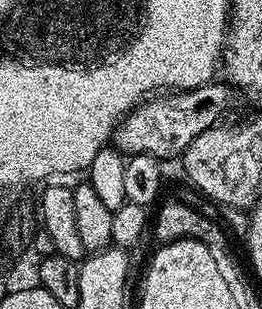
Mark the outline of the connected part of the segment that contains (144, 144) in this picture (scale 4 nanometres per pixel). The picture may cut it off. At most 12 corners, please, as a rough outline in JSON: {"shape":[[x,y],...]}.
{"shape":[[227,83],[150,96],[111,138],[125,155],[180,158],[214,128]]}

